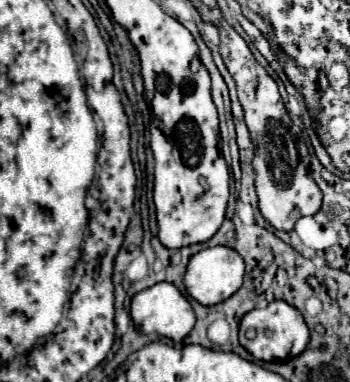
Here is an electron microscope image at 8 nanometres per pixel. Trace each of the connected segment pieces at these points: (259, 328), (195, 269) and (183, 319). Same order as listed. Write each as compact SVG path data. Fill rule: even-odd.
M272 301L266 307L252 309L244 319L240 321L240 345L252 353L254 359L260 361L288 361L296 355L300 355L308 345L308 327L304 323L302 313L288 305L286 301ZM254 329L256 337L246 339L246 331Z
M210 247L210 249L196 253L190 259L188 271L184 275L184 285L186 285L188 293L200 305L216 305L216 303L226 301L230 295L234 295L240 289L242 277L244 277L244 261L234 249L230 249L230 247Z
M156 283L154 287L148 287L132 297L132 307L130 307L132 321L140 333L156 333L160 337L172 339L172 341L182 341L194 327L196 315L188 303L188 299L172 285L172 283Z

